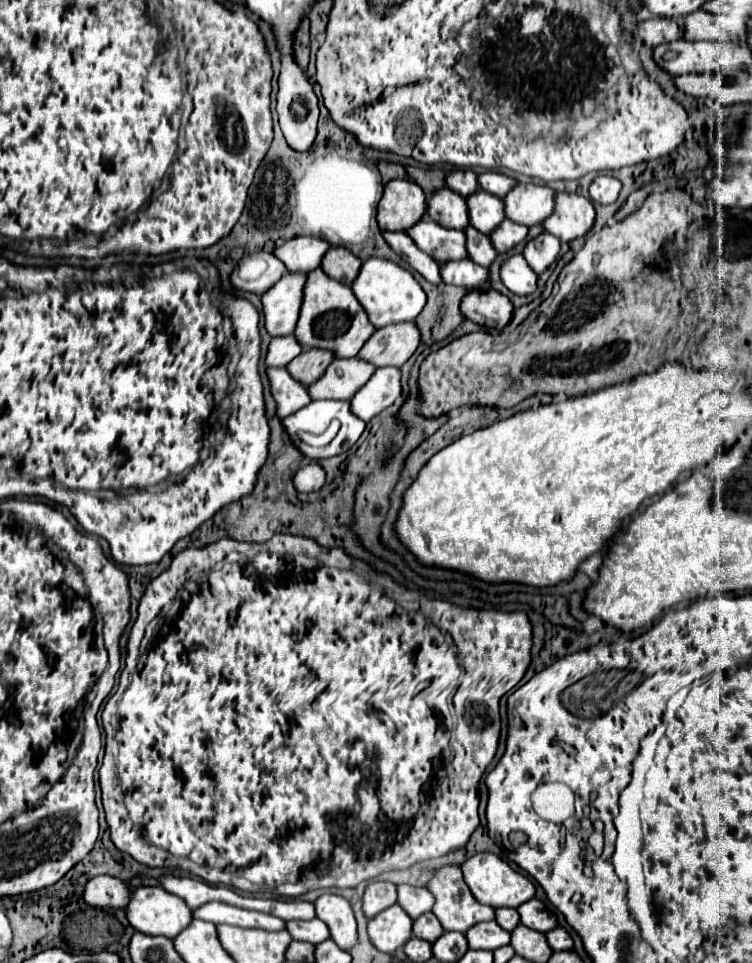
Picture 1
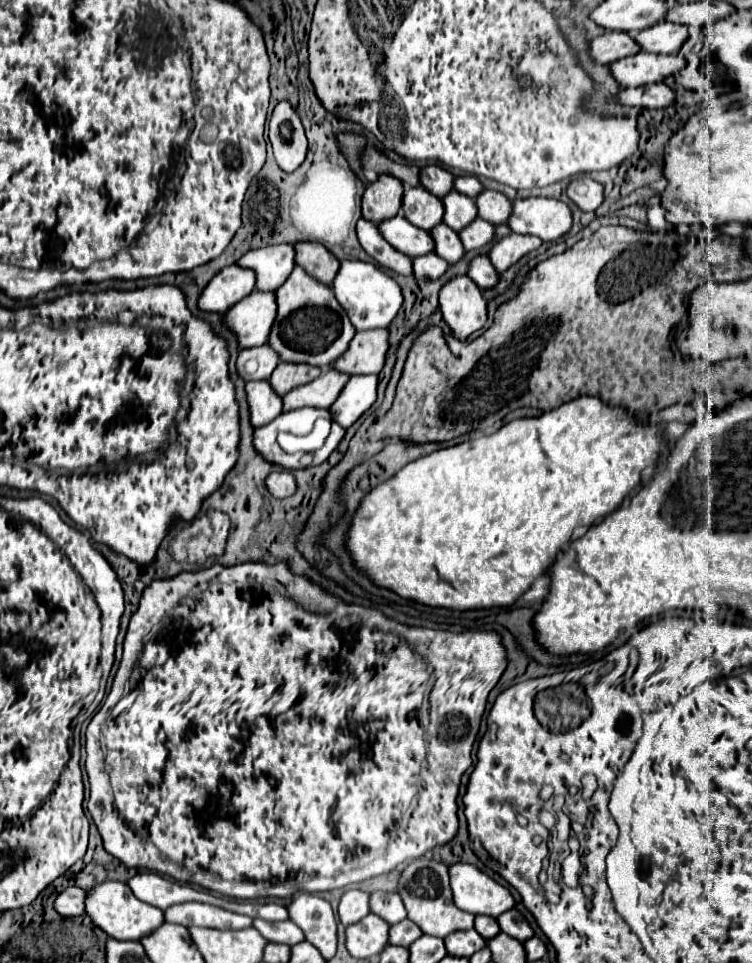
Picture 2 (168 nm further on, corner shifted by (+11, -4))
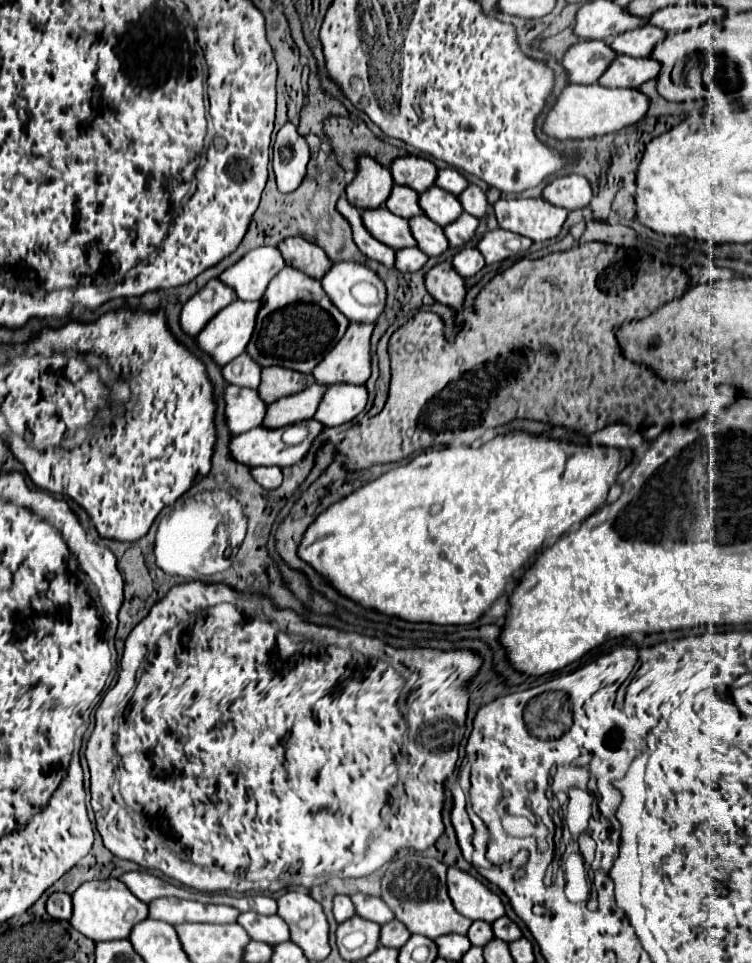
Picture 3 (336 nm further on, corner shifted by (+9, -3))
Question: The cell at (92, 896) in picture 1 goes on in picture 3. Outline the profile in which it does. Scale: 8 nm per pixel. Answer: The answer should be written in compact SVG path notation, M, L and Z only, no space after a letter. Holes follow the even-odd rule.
M55 892L47 900L47 912L55 920L71 920L73 916L73 900L65 892Z

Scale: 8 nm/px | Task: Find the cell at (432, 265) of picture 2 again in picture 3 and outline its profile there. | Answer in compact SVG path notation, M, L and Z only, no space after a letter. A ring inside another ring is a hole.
M403 248L403 250L397 250L395 266L401 272L419 272L427 260L429 258L419 248Z

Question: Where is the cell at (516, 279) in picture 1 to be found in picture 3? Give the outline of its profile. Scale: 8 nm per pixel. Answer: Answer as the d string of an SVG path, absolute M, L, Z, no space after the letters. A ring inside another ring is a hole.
M463 248L459 254L455 254L453 266L463 278L471 278L485 266L485 260L477 248Z

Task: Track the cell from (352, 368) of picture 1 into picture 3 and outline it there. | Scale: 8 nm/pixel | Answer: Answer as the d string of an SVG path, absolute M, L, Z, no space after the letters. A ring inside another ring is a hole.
M313 384L299 394L285 396L285 398L269 404L263 426L281 428L281 426L289 426L289 424L313 418L317 404L321 404L321 396L325 394L325 390L327 390L327 386Z

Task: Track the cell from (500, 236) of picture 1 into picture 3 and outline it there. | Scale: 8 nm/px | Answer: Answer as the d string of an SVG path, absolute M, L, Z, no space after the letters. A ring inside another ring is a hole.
M463 214L459 220L445 226L443 230L445 230L445 236L447 236L451 248L463 248L475 236L477 226L479 226L479 220L475 216Z

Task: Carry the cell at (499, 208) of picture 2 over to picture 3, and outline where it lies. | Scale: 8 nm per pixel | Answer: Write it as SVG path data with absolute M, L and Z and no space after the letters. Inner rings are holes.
M469 186L465 192L459 194L459 202L463 204L465 212L473 214L475 218L487 218L489 216L489 202L487 202L487 196L485 192L479 188L479 186Z

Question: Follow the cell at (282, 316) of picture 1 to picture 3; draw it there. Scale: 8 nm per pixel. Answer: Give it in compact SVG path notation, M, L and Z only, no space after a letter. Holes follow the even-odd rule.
M235 300L233 304L225 306L199 332L197 336L199 348L211 354L219 366L225 366L233 358L243 354L253 336L259 308L261 302L243 302L243 300Z

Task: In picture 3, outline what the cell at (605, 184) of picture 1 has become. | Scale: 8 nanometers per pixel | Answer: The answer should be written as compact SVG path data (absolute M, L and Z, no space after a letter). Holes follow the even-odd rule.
M567 174L567 176L555 178L543 190L543 198L565 210L579 210L579 208L589 206L593 198L593 190L587 178L577 176L577 174Z

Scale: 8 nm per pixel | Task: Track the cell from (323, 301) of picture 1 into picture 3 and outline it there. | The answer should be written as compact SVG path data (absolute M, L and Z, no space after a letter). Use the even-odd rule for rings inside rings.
M285 266L279 276L267 286L257 314L255 334L247 346L247 352L261 366L285 366L303 374L309 374L327 352L333 350L337 340L347 332L349 320L329 300L321 282Z

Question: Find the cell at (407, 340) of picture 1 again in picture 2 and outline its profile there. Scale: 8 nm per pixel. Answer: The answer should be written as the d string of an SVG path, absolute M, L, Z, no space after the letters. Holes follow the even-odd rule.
M387 329L357 331L347 351L331 365L331 369L347 375L379 375L387 353Z

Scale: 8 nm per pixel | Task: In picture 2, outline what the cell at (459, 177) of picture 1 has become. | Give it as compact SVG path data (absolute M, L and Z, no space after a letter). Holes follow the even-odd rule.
M427 165L419 173L419 183L435 197L445 197L453 189L453 175L439 165Z

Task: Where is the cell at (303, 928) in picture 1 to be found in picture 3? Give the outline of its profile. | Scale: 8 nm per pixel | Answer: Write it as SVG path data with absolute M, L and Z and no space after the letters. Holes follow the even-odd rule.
M245 912L237 918L237 924L241 924L251 940L267 942L271 946L277 946L281 942L289 940L289 926L281 916L261 916L257 912Z

